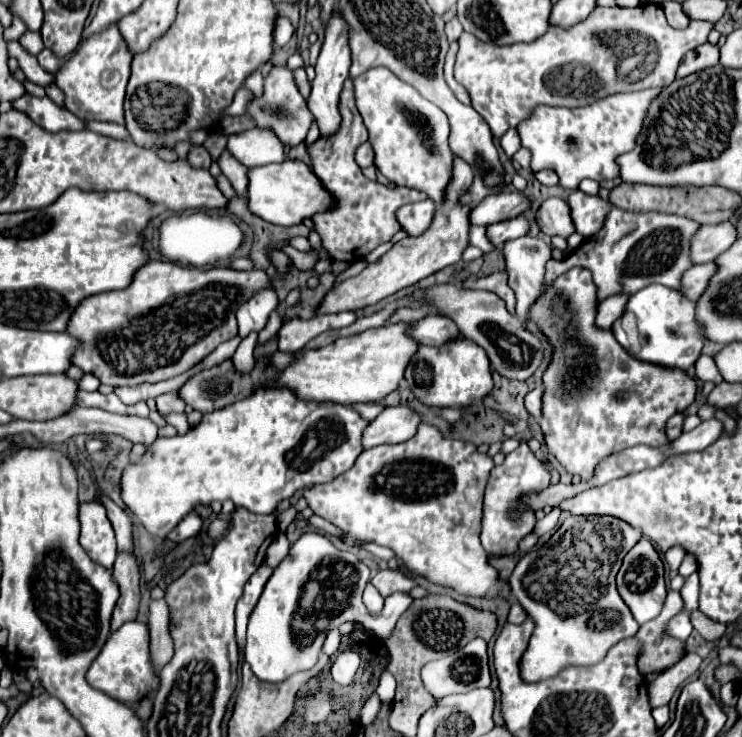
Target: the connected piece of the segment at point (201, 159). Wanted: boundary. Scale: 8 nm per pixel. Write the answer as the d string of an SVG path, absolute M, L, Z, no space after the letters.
M193 147L187 153L187 161L193 163L193 167L201 167L201 169L209 169L209 165L211 165L211 157L205 147Z

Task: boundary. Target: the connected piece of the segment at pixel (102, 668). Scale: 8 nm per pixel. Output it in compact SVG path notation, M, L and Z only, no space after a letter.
M127 621L117 631L113 631L97 655L97 659L91 663L87 671L89 685L101 689L109 697L127 703L137 705L141 697L149 691L155 691L159 685L159 677L153 675L153 667L149 665L149 629L145 623L139 621Z

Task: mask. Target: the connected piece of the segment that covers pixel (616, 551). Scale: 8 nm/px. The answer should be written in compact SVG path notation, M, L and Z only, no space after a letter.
M569 517L561 527L551 535L551 539L537 549L519 559L515 573L509 577L511 593L517 597L525 613L533 619L535 631L531 635L529 647L521 661L521 675L527 681L539 681L545 677L557 675L565 665L595 665L607 651L621 639L633 637L639 629L629 607L617 593L615 575L621 567L625 553L635 547L641 539L641 533L631 525L625 525L613 517Z

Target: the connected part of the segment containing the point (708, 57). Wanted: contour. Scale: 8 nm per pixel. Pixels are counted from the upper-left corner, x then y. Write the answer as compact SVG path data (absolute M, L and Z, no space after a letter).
M703 43L697 49L691 49L683 57L677 75L679 77L685 77L689 73L695 73L695 71L701 71L701 69L713 67L717 63L719 63L719 47L717 45L711 45L711 43Z

